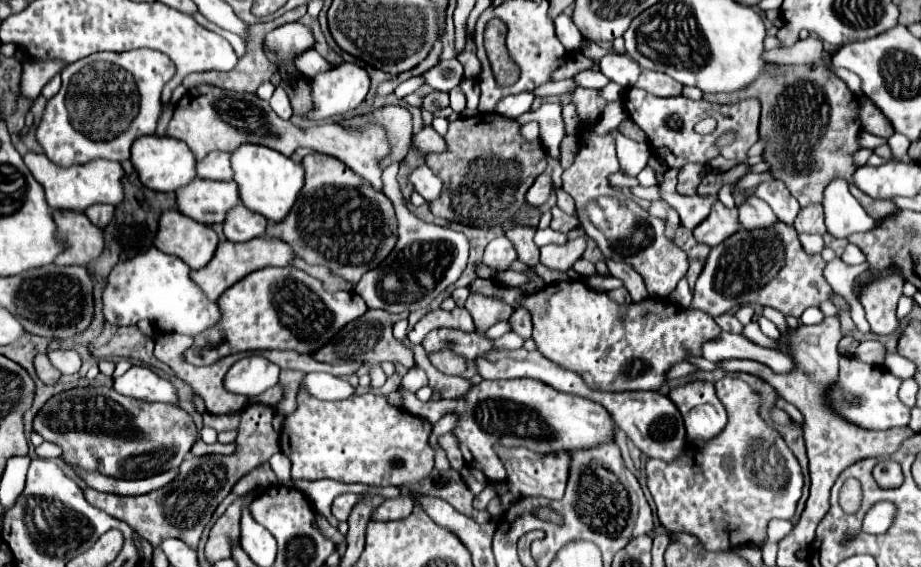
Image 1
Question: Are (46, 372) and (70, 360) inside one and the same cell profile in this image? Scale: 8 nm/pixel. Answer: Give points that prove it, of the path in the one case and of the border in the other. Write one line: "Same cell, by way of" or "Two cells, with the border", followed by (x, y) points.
Two cells, with the border (46, 353), (46, 356), (51, 360), (51, 363), (62, 373), (63, 378)

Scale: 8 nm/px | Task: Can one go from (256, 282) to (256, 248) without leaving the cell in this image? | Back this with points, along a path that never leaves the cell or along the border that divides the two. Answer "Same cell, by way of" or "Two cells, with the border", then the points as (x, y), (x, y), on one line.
Two cells, with the border (217, 302), (219, 297), (229, 287), (232, 287), (247, 275), (259, 269), (293, 266)

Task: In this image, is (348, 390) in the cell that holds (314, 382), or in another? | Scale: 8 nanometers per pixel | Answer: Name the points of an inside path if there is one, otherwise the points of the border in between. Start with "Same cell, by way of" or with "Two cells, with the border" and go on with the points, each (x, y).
Same cell, by way of (331, 384)

